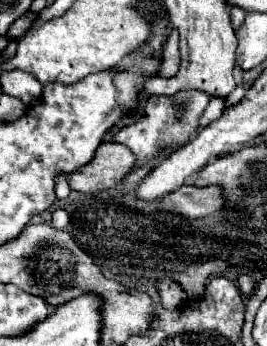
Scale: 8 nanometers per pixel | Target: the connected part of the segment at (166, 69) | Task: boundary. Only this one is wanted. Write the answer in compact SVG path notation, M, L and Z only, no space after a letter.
M172 28L164 46L164 58L158 70L158 76L172 78L180 68L180 56L178 56L178 32Z

